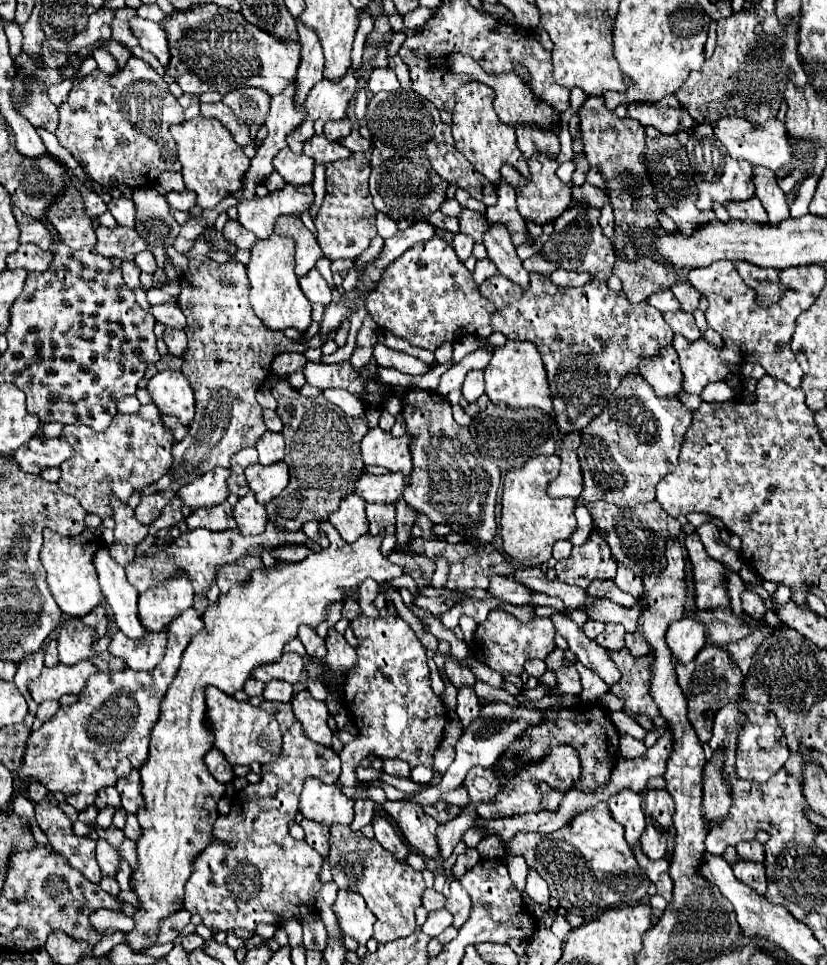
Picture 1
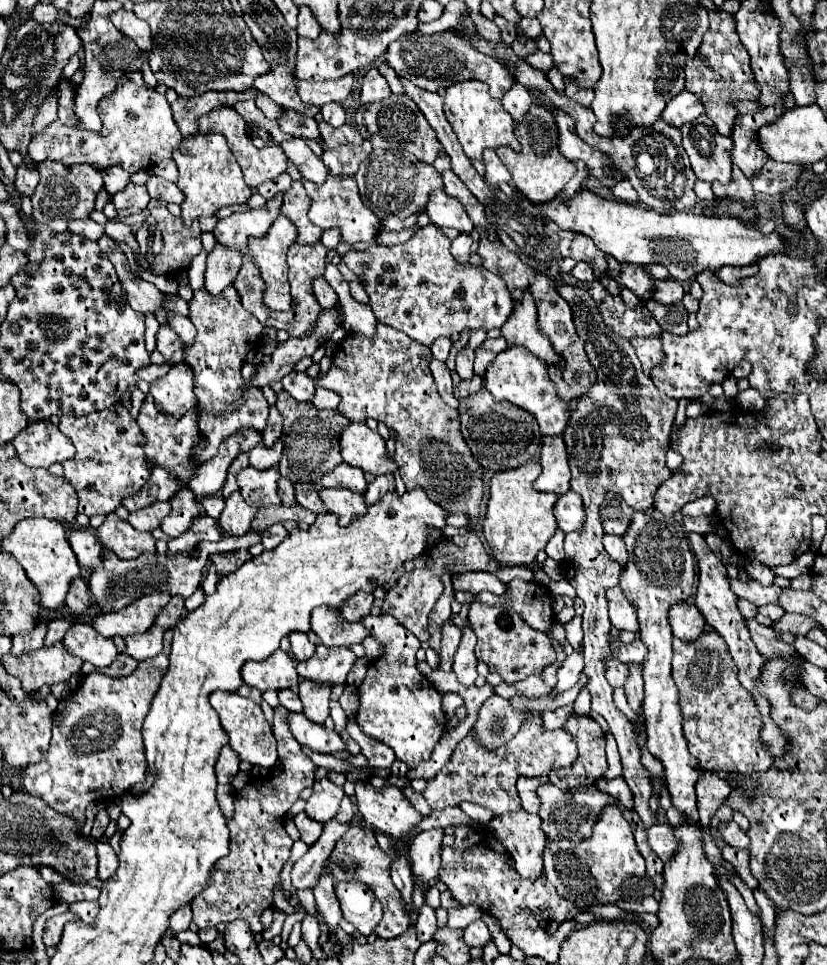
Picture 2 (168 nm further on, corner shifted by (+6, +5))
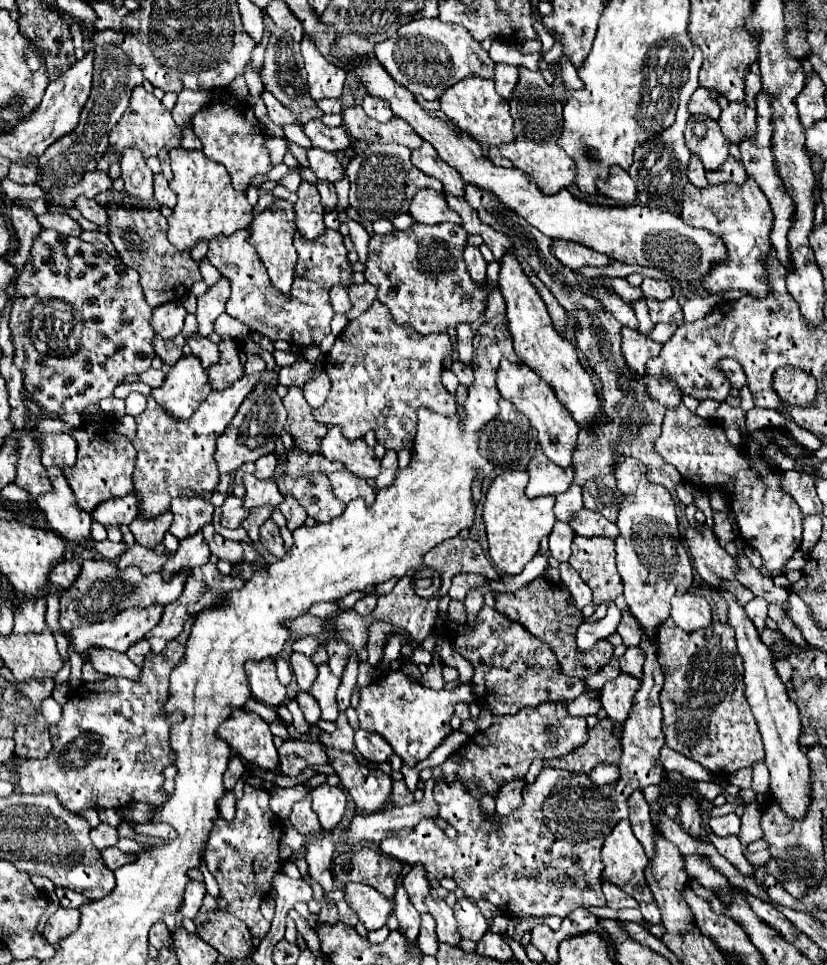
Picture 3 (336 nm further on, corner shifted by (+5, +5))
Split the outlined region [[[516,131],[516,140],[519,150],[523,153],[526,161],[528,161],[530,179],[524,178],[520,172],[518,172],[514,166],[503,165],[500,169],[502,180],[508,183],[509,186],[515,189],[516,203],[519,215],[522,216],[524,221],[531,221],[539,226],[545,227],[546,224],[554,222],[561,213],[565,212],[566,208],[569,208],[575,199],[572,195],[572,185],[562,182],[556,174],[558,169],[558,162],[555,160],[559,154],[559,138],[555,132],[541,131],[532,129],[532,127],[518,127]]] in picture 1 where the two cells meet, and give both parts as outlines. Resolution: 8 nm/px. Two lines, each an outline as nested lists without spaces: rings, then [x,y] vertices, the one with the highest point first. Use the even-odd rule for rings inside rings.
[[[518,127],[515,131],[518,148],[526,161],[538,155],[557,158],[560,141],[555,132],[535,130],[532,127]]]
[[[538,155],[528,160],[530,179],[524,178],[514,166],[503,165],[500,169],[502,180],[515,189],[516,203],[519,215],[524,221],[531,221],[539,226],[554,222],[561,213],[569,208],[575,199],[572,195],[572,185],[562,182],[556,174],[558,162],[554,158]]]

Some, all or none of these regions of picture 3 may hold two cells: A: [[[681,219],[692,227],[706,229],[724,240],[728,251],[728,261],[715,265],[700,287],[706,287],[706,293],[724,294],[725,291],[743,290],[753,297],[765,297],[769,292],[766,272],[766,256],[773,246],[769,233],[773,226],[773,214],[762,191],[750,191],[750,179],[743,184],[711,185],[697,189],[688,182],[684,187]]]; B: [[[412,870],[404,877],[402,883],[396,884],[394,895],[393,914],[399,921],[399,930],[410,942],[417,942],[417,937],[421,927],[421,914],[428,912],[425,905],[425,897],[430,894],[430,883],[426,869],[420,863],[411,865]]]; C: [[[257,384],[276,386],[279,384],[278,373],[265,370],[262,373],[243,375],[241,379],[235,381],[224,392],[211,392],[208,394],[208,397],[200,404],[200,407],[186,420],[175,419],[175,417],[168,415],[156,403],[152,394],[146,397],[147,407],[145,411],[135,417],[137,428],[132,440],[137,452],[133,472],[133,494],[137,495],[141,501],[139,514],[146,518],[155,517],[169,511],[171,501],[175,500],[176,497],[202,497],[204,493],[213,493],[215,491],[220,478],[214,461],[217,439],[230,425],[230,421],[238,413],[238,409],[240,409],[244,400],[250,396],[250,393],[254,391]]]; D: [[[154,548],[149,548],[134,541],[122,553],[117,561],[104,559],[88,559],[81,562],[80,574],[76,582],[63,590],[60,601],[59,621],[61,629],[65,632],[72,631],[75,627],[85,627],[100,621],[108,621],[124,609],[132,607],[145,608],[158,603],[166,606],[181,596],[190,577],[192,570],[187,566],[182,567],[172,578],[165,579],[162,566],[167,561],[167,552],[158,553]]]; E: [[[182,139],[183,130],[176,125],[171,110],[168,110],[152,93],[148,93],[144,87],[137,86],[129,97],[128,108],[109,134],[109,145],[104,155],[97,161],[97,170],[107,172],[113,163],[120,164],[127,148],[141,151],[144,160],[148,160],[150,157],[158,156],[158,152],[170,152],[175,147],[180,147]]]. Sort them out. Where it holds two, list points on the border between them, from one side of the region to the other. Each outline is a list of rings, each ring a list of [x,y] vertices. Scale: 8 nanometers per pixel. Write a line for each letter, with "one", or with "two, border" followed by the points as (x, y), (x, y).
A: one
B: two, border (402, 882), (409, 901), (421, 913)
C: one
D: two, border (116, 561), (115, 564), (119, 568), (134, 564), (146, 573), (157, 570), (161, 571)
E: one

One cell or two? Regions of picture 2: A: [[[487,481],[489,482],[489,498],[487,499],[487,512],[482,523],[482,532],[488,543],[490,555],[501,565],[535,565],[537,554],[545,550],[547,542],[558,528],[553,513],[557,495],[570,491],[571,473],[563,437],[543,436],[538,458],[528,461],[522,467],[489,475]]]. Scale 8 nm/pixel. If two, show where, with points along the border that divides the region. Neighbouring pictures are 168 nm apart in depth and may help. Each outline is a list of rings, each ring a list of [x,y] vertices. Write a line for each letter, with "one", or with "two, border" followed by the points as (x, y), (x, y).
A: two, border (538, 458), (541, 468), (532, 486), (537, 490), (552, 491), (557, 494)

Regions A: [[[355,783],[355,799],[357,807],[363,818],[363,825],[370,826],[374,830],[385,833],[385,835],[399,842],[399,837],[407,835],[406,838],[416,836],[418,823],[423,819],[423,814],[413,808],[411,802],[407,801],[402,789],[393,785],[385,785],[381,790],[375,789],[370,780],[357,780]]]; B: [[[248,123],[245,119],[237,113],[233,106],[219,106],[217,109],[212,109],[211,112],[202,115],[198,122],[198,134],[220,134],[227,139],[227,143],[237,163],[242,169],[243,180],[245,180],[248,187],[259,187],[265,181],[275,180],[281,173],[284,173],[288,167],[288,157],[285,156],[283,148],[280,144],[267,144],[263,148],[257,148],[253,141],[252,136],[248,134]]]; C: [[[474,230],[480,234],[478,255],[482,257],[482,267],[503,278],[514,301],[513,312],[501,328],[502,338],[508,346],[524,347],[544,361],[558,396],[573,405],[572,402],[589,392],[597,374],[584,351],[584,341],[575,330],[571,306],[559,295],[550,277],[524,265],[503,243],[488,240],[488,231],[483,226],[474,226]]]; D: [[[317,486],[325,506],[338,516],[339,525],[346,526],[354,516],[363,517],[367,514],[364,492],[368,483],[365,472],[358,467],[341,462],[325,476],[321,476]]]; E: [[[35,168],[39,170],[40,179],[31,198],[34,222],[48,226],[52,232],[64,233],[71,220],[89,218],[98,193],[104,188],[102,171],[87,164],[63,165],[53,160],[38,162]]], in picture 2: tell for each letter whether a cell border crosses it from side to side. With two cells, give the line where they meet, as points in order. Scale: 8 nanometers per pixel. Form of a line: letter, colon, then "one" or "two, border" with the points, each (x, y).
A: one
B: one
C: two, border (515, 302), (525, 291), (532, 297), (537, 325), (561, 358), (558, 365), (548, 366)
D: two, border (319, 489), (321, 487), (334, 486), (351, 488), (363, 493)
E: one

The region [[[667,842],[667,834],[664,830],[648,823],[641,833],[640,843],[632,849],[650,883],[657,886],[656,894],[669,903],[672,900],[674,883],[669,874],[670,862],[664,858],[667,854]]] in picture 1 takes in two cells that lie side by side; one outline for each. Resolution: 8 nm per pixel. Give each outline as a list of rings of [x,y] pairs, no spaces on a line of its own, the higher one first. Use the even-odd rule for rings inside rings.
[[[648,823],[641,833],[641,850],[651,860],[664,859],[667,854],[667,842],[667,834],[654,824]]]
[[[640,843],[632,847],[635,858],[639,866],[647,874],[650,883],[657,886],[657,893],[665,899],[667,903],[672,900],[672,890],[674,888],[673,879],[670,878],[670,862],[665,858],[659,860],[651,860],[643,854]]]

